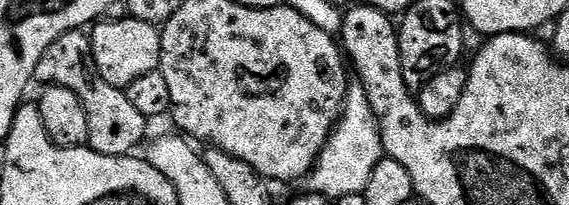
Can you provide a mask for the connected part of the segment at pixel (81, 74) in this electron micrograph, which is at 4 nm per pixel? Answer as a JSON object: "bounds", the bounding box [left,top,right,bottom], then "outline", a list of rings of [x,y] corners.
{"bounds":[34,31,148,156],"outline":[[[85,31],[60,34],[60,38],[56,38],[56,42],[52,42],[52,46],[48,46],[48,50],[44,50],[40,62],[36,62],[34,80],[37,83],[40,82],[39,85],[42,86],[59,84],[72,90],[72,94],[76,94],[76,98],[80,98],[80,103],[84,106],[84,114],[88,114],[88,146],[93,152],[99,152],[105,156],[129,156],[142,139],[144,139],[143,141],[147,139],[148,121],[146,116],[140,114],[140,110],[136,110],[136,106],[132,106],[132,102],[128,102],[123,89],[108,86],[108,82],[104,82],[104,78],[100,78],[100,74],[96,70],[96,62],[92,58],[92,42]]]}

